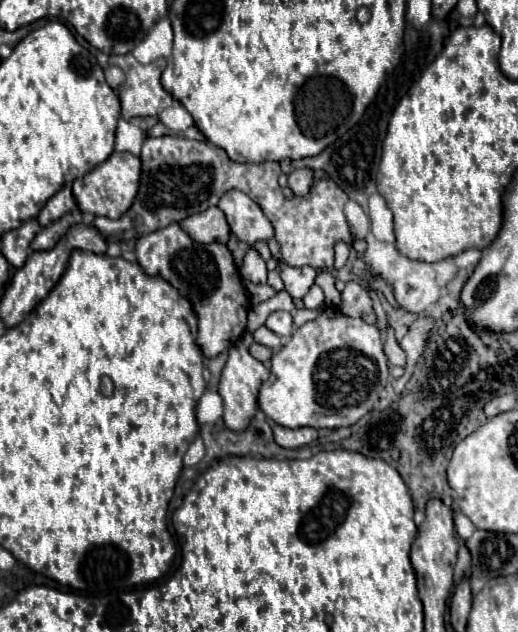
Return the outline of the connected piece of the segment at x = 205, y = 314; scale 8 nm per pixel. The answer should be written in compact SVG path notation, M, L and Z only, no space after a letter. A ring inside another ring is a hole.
M169 224L165 228L141 236L135 246L135 256L145 274L165 278L179 290L179 294L193 302L193 310L199 318L197 342L207 358L221 354L243 336L251 302L239 278L233 254L227 250L225 244L199 244L191 240L179 228L179 224Z

